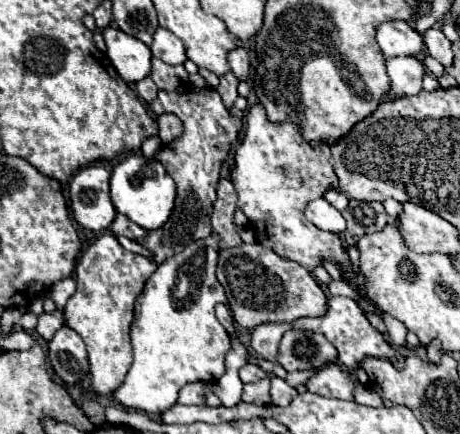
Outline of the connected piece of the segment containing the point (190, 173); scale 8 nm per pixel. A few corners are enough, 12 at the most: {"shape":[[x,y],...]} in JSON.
{"shape":[[215,89],[159,91],[183,121],[155,155],[175,209],[141,241],[153,261],[211,233],[219,173],[243,125]]}

